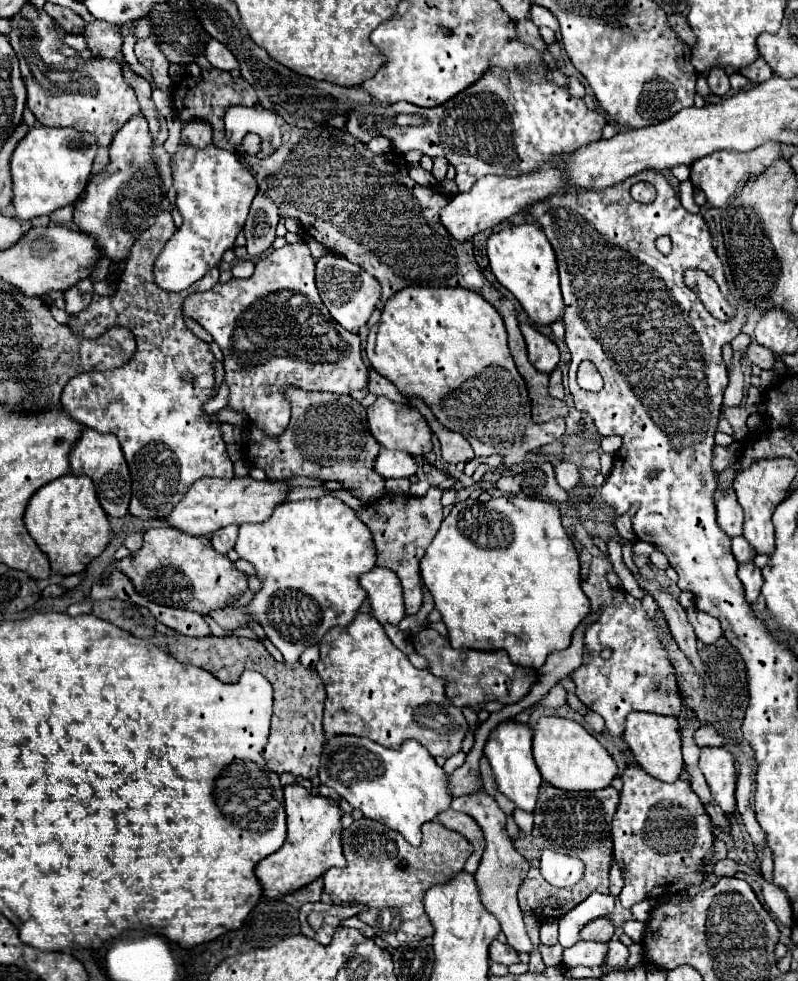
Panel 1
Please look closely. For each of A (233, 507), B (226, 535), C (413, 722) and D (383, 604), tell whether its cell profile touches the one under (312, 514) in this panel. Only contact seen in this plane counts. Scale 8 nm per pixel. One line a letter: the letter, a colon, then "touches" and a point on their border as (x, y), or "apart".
A: touches (266, 519)
B: touches (236, 537)
C: touches (339, 626)
D: touches (361, 586)

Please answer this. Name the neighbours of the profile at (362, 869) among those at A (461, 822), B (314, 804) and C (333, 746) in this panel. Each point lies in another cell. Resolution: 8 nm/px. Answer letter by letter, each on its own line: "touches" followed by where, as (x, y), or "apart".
A: touches (462, 836)
B: touches (343, 855)
C: touches (401, 834)

